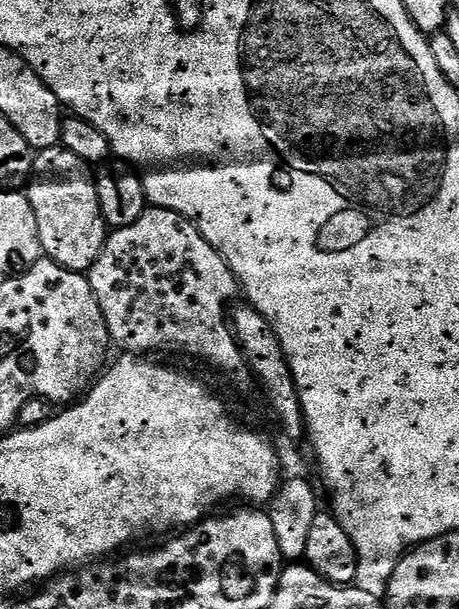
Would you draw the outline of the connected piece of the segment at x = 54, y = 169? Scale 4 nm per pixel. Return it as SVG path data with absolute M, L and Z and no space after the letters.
M63 146L41 151L38 160L38 171L31 181L30 199L36 207L38 230L45 253L64 268L87 273L102 254L106 239L99 186L97 177L92 176L93 165Z

